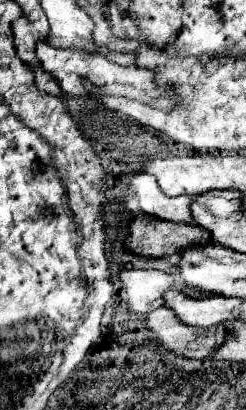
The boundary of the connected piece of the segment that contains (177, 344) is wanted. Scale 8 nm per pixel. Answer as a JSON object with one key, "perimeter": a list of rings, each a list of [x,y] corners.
{"perimeter":[[[164,306],[146,314],[146,328],[152,332],[152,338],[158,346],[172,354],[188,356],[190,360],[208,358],[226,336],[224,326],[188,328],[174,316],[172,310]]]}

